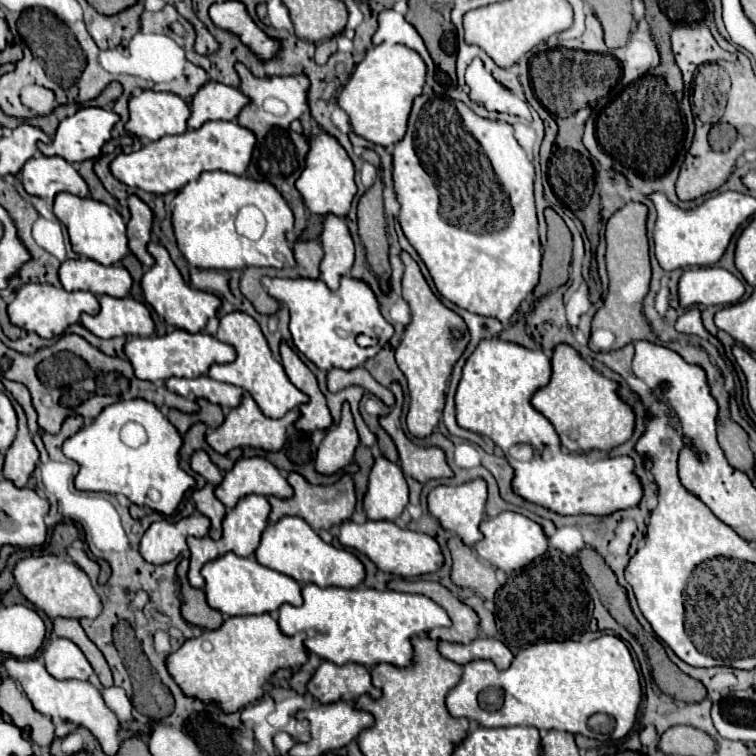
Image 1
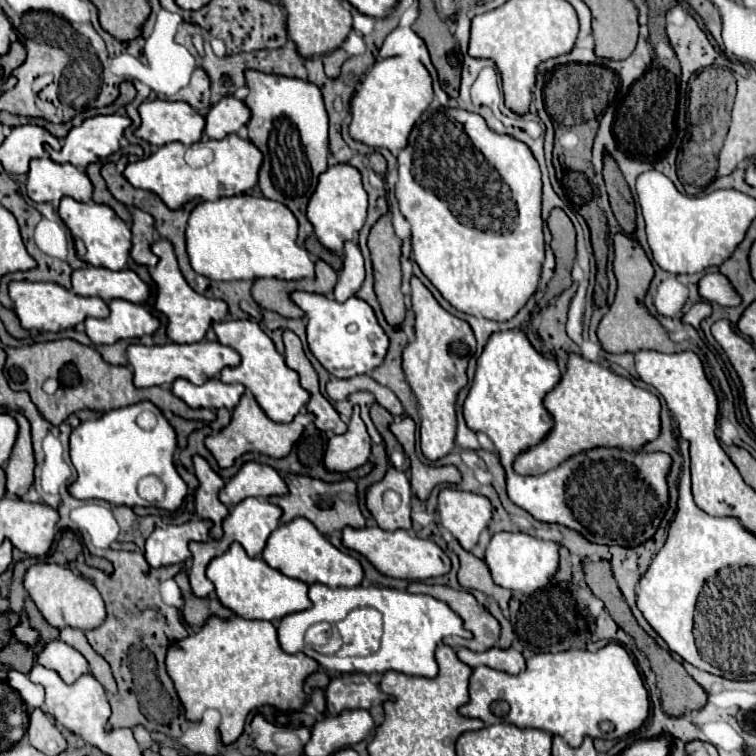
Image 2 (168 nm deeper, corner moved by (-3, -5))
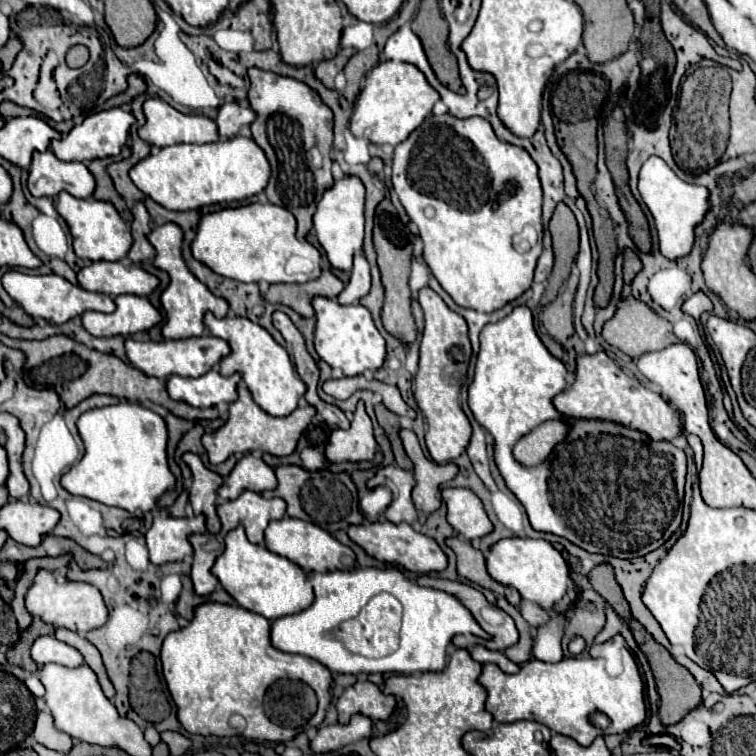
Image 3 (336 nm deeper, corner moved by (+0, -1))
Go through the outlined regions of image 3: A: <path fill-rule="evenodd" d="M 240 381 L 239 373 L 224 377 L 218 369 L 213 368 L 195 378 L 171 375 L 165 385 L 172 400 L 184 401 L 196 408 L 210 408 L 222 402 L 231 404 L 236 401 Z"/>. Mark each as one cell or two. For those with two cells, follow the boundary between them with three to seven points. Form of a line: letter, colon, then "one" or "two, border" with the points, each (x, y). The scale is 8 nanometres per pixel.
A: one

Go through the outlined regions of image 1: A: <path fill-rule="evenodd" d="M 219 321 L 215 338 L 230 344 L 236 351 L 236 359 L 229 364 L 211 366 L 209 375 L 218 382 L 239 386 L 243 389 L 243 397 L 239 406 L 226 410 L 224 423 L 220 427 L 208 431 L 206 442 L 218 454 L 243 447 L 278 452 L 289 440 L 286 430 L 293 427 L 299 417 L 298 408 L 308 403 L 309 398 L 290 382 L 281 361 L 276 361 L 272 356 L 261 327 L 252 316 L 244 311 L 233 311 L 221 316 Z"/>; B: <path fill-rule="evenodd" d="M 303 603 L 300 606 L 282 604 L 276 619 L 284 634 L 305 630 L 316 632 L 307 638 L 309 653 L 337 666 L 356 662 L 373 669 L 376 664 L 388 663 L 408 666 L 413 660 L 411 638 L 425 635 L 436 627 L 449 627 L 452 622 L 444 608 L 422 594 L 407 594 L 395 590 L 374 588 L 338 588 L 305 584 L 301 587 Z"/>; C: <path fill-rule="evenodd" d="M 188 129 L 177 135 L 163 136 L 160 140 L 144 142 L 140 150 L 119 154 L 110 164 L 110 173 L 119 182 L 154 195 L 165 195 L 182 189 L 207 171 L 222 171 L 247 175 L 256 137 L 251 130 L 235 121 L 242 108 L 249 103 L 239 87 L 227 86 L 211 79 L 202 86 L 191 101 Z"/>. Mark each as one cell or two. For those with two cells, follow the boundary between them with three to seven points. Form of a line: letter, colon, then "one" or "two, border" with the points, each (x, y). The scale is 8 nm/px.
A: two, border (243, 391), (246, 391), (269, 417), (281, 417), (288, 411), (297, 409)
B: one
C: two, border (234, 120), (210, 119), (198, 127), (188, 129)

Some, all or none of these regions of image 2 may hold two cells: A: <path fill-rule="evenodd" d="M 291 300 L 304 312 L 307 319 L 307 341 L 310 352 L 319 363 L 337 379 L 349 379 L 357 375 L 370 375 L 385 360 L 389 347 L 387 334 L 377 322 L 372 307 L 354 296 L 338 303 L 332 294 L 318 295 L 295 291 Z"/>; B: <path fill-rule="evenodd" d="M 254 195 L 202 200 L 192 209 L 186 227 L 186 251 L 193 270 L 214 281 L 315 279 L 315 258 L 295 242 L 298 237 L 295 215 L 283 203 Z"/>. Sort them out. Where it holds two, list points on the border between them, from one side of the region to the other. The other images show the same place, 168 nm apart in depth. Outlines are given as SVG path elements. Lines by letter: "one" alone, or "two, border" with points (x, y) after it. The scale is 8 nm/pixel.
A: one
B: one

